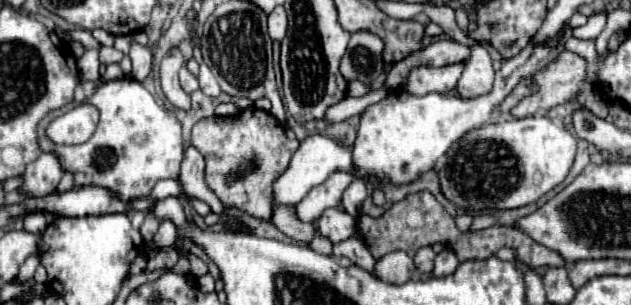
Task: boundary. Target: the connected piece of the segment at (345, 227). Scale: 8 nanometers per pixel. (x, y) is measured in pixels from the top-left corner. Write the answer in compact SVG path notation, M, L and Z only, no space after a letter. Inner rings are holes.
M331 207L331 209L323 211L323 215L317 219L317 229L331 243L339 243L353 235L355 219L347 211Z

